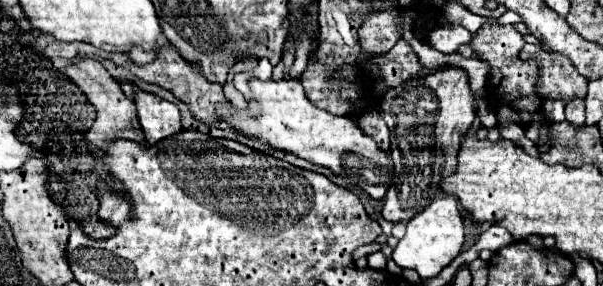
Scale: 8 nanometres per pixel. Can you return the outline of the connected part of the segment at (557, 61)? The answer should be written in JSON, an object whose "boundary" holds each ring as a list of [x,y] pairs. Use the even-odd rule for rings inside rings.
{"boundary":[[[525,44],[519,52],[521,60],[535,58],[539,66],[537,92],[545,100],[561,100],[565,104],[583,100],[587,96],[587,78],[581,76],[567,58],[561,54],[549,54],[541,46]],[[545,58],[545,64],[543,64]]]}

